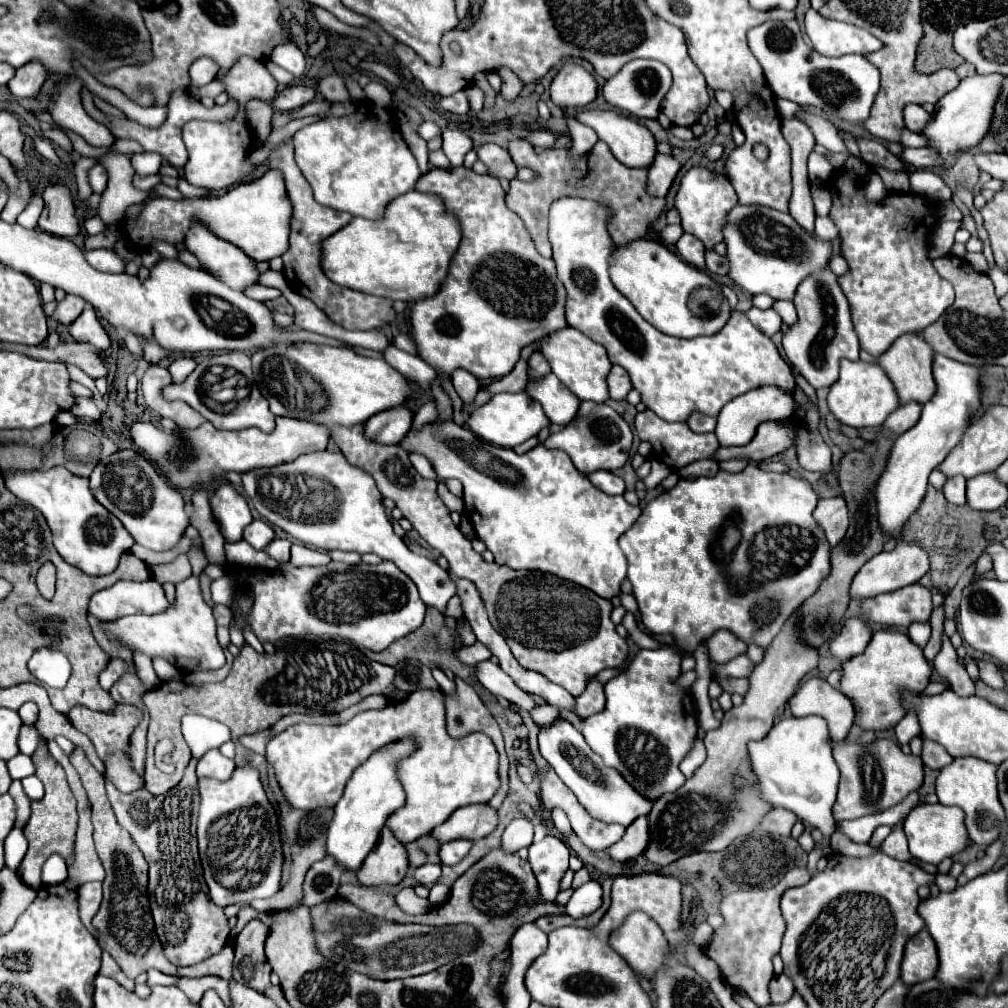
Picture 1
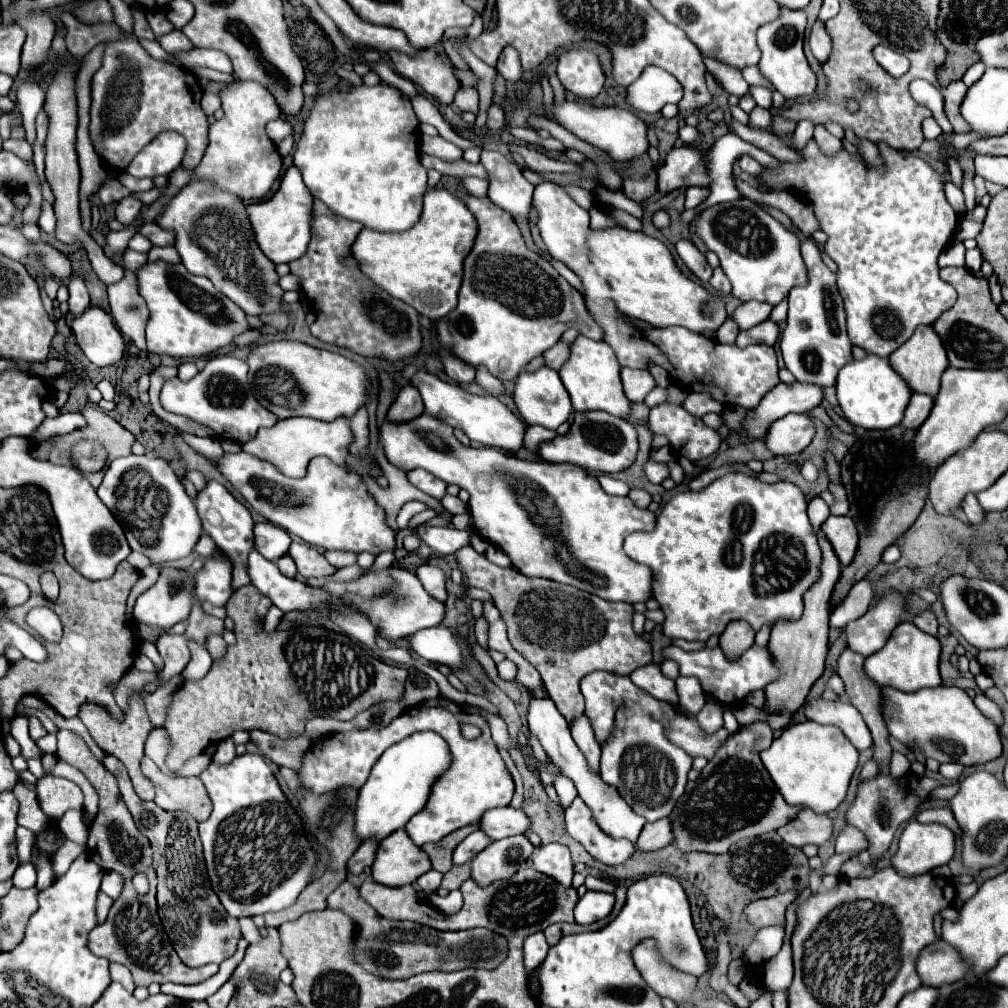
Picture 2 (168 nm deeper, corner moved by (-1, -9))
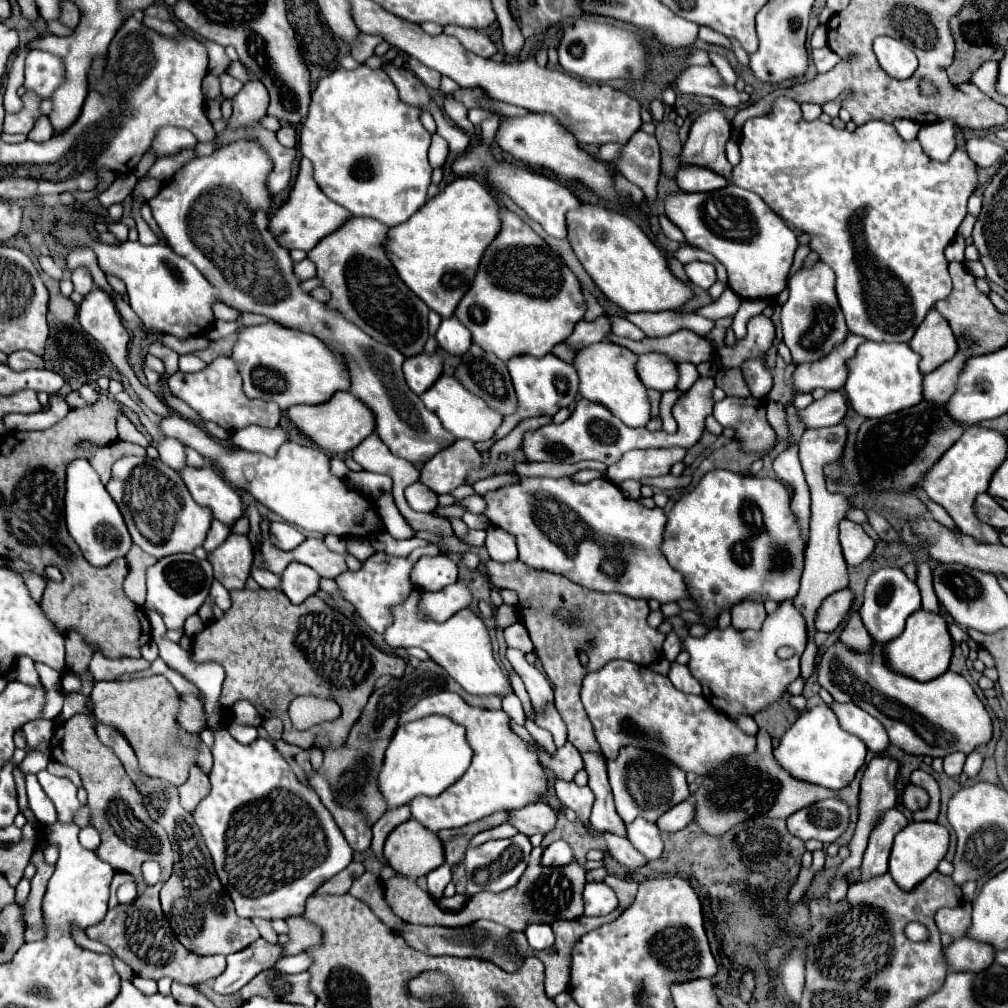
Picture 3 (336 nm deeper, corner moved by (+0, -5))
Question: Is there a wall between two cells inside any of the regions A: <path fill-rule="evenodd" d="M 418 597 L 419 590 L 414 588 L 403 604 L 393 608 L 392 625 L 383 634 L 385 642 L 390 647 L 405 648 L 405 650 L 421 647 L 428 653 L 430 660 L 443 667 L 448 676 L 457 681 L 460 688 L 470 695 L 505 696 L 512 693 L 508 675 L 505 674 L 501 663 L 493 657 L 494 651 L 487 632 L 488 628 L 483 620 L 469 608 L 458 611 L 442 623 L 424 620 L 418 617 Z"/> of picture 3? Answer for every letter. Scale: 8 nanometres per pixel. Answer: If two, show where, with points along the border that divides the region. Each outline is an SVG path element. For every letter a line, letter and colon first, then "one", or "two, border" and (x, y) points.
A: one

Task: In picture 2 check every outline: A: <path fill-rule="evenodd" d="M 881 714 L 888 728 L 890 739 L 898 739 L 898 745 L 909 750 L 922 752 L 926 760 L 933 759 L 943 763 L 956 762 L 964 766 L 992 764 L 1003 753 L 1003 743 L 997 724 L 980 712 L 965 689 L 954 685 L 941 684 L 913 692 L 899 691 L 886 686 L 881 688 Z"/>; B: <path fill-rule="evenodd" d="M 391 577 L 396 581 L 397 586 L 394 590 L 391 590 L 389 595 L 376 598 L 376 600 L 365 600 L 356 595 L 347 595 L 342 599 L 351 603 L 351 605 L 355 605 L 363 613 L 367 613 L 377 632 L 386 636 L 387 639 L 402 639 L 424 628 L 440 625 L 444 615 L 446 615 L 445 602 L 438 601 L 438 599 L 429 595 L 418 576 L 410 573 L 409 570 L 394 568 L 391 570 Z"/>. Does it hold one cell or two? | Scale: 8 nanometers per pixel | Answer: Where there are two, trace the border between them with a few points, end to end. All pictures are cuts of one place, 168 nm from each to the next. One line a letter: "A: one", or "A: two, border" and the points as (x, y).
A: one
B: one

